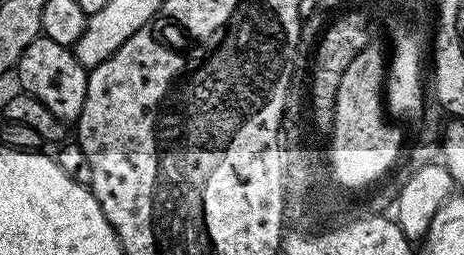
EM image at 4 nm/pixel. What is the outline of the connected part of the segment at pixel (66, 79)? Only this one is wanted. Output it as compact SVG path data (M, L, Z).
M41 35L29 43L29 47L25 47L17 66L18 73L19 81L23 84L20 85L22 92L41 99L41 103L45 103L45 107L49 107L49 111L53 111L53 115L60 117L64 123L78 122L87 94L88 70L84 69L68 46L53 43L53 39Z

